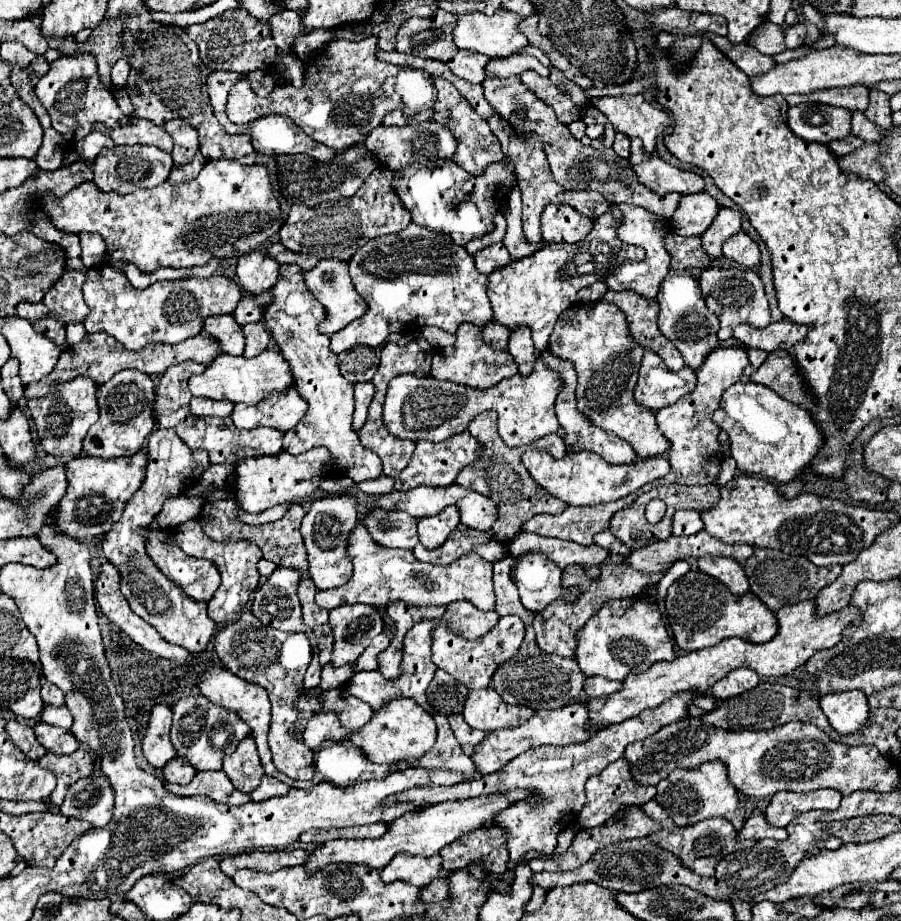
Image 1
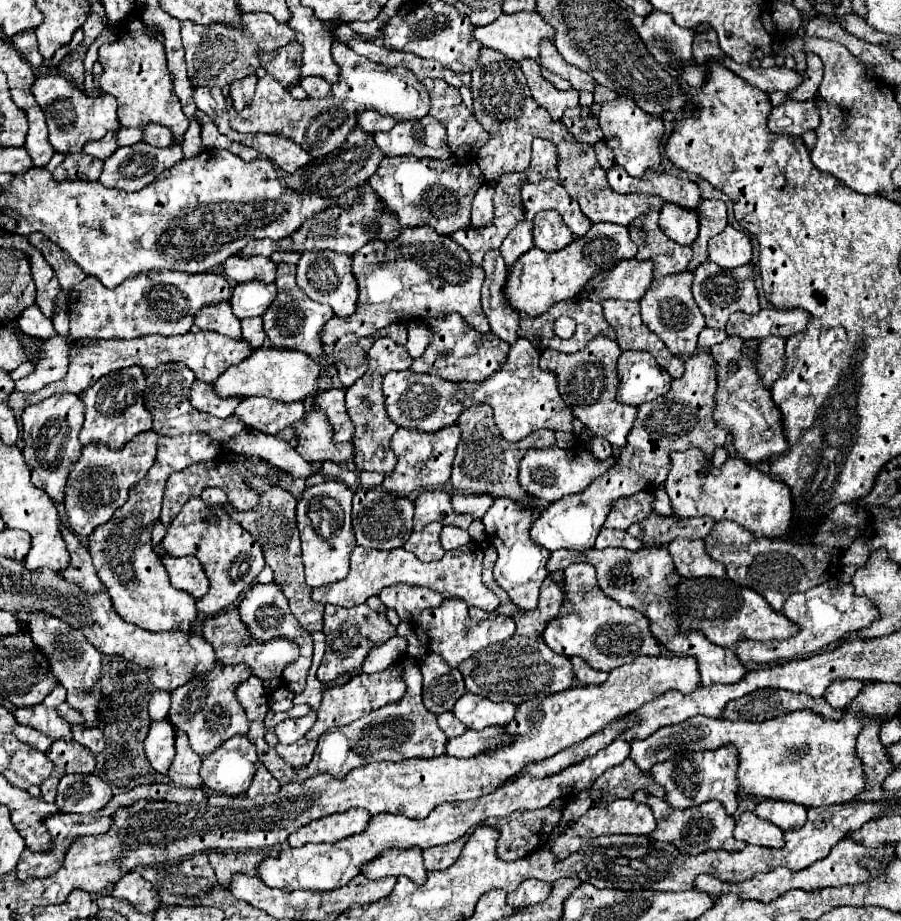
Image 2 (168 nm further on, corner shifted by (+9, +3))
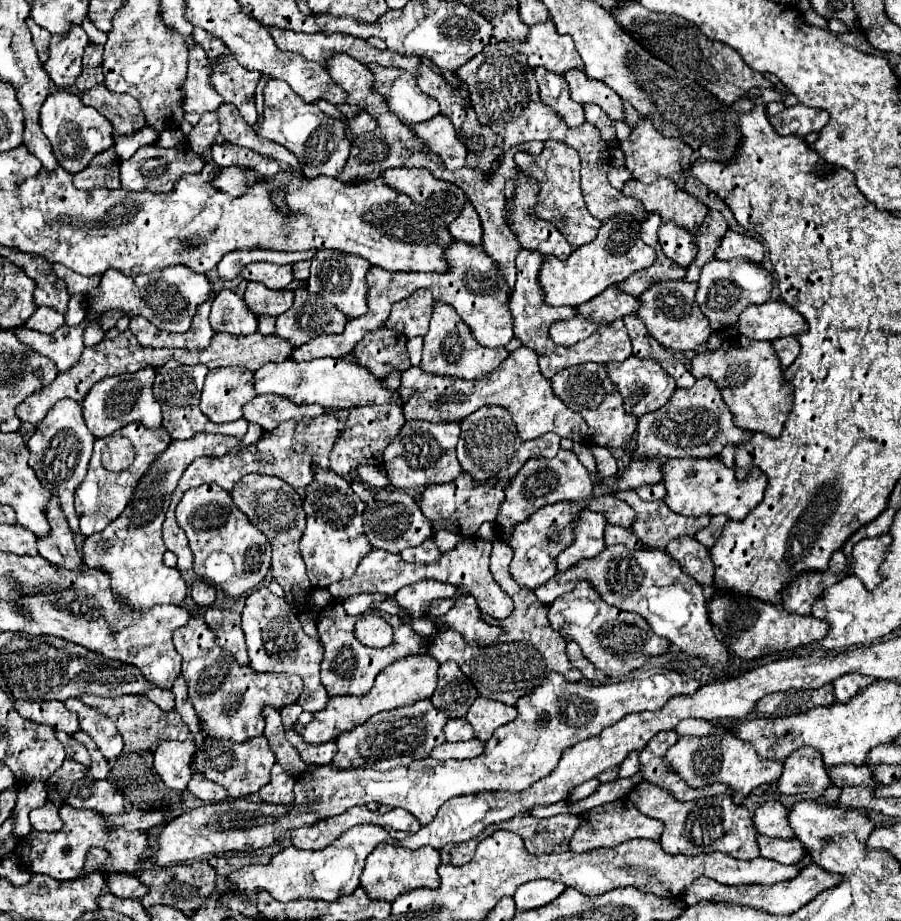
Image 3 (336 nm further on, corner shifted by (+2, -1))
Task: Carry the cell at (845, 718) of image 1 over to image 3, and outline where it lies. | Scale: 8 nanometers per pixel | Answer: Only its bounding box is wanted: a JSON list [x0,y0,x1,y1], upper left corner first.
[833,674,873,702]

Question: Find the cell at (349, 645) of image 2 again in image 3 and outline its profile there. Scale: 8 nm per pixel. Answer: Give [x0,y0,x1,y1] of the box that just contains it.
[317,602,429,696]

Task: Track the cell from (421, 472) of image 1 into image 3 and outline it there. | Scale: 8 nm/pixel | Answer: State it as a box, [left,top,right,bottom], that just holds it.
[383,420,461,490]

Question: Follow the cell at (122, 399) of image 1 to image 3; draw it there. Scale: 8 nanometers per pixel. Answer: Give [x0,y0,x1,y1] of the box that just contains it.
[83,366,161,438]

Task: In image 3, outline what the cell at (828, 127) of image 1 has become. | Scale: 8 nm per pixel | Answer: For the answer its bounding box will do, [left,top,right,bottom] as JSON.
[769,104,829,138]

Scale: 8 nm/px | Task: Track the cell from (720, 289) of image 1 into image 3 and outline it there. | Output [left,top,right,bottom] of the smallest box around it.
[697,260,773,334]

